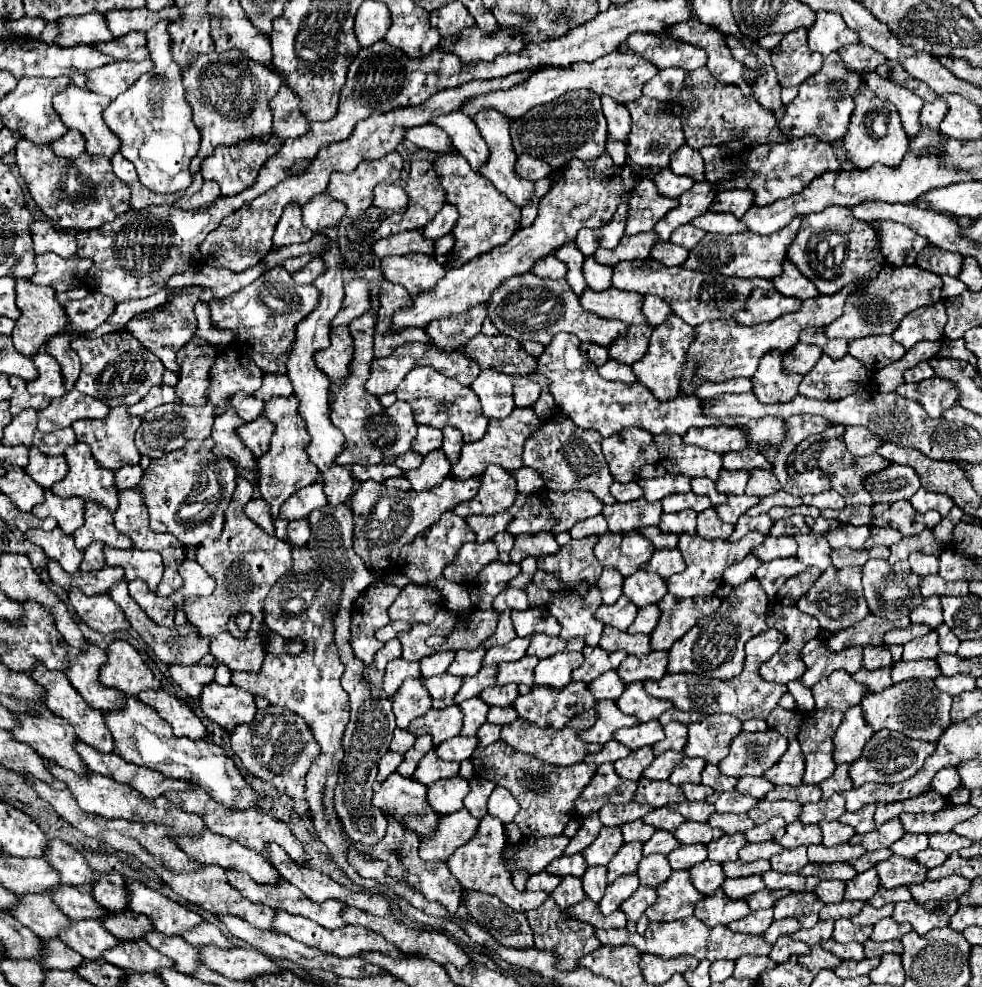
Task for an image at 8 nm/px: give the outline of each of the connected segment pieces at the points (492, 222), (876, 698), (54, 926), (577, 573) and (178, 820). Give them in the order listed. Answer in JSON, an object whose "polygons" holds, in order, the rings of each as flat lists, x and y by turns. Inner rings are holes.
{"polygons":[[[443,155,435,159,433,169,441,181,441,189,445,191,445,203,451,203,459,209,459,217,465,221,465,227,453,227,455,245,447,253,445,267,455,269,465,265,477,255,483,255,503,243,507,243,513,233,517,231,521,209,517,209,503,193,499,193,491,181,487,181,483,175,473,173,465,157,461,155]],[[905,681,901,685,887,687,883,693,865,695,861,701,861,709,865,721,873,727,873,731,893,729,913,739,935,741,941,735,941,731,949,725,951,697,947,693,941,693,933,685,933,681]],[[49,895,45,897,21,897,19,905,11,909,11,913,41,939,55,939,63,929,67,929,73,921,57,909]],[[589,535,577,541,567,543,561,547,555,555,543,555,537,559,539,569,555,571,565,577,565,581,589,581,597,583,597,577,601,575,601,565,597,565,597,559,593,557,593,541,597,537]],[[43,759,49,773,63,781,67,785,67,789,73,793,77,805,87,811,87,813,95,813,95,815,103,815,103,817,123,817,123,819,129,819,129,821,139,821,139,823,159,823,159,825,167,825,171,835,173,833,199,833,205,823,199,815,193,815,193,813,185,813,181,809,177,809,171,801,165,801,165,797,157,797,153,801,145,799,139,791,135,791,133,787,129,787,127,783,117,783,115,779,111,777,105,777,105,775,99,775,99,773,93,773,93,771,85,771,85,773,75,773,71,769,63,769,59,767,55,761,49,761,49,759]]]}

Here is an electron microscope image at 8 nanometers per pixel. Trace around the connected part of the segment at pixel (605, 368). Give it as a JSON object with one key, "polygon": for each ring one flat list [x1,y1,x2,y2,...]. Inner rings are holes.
{"polygon":[[609,359,605,365,599,367,599,375,609,379,609,381,619,381,619,383,627,383,627,385,635,381,631,367,629,365,627,367,625,365,617,365,617,361,613,361,613,359]]}

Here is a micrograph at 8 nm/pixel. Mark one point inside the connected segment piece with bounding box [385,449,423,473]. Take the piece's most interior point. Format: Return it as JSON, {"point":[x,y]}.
{"point":[407,461]}

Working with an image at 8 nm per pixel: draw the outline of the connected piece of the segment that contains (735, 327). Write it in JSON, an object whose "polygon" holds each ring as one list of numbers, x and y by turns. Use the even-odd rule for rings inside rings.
{"polygon":[[847,285,845,289,841,289,841,293,835,293,831,297,821,295,813,301,805,301,797,313,785,313,783,317,779,317,777,321,771,321,771,323,759,323,759,325,749,327,749,325,739,325,733,319,729,319,729,321,725,319,725,321,709,321,709,323,697,325,695,331,701,331,701,335,695,337,693,345,687,351,687,361,681,369,681,379,679,379,681,393,691,395,705,381,721,383,721,381,729,381,729,379,737,379,737,377,751,379,759,367,759,359,765,353,769,353,769,351,785,353,799,341,799,333,805,327,825,327,825,325,833,323,837,317,841,317,843,303,845,303,847,295,855,291,855,287,857,285]]}

